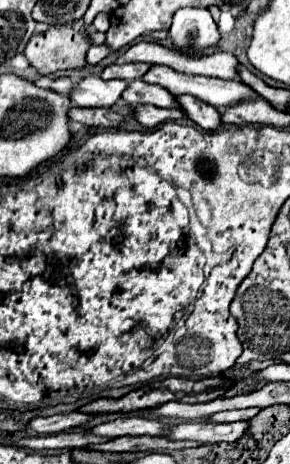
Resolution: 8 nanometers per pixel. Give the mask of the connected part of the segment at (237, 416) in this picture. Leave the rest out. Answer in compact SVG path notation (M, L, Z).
M248 408L248 410L232 410L232 412L218 412L210 420L214 422L234 422L234 420L250 420L258 414L258 408Z

